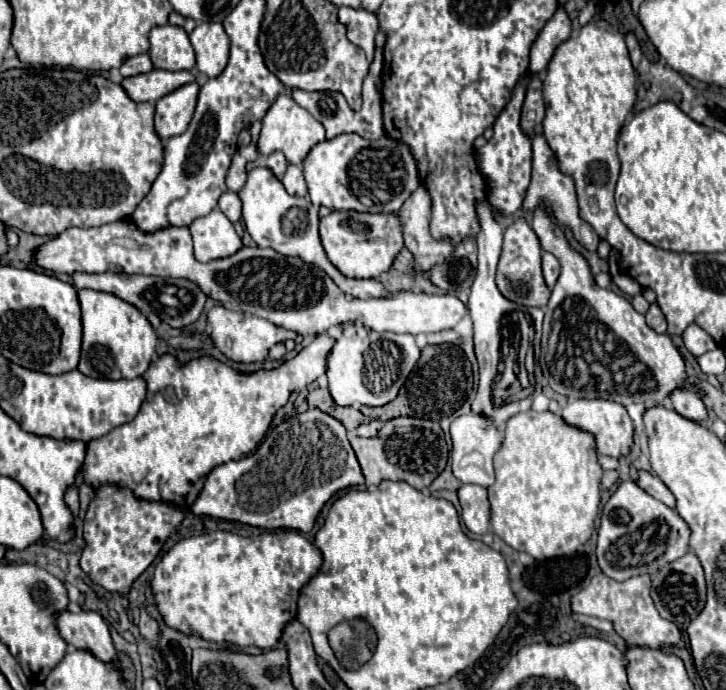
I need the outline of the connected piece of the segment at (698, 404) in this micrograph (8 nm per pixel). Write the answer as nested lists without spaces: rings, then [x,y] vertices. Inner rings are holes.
[[[675,391],[675,395],[671,395],[671,407],[689,421],[695,423],[707,421],[707,407],[701,401],[701,397],[695,395],[693,391]]]

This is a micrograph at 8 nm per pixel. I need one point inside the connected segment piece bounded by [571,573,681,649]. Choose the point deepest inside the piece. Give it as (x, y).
(627, 605)

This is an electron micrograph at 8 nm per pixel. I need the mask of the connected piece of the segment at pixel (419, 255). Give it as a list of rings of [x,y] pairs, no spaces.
[[[423,185],[403,203],[399,209],[403,219],[403,237],[407,249],[415,257],[415,271],[429,271],[435,263],[443,263],[455,249],[449,241],[435,241],[429,235],[429,217],[431,217],[431,199]]]

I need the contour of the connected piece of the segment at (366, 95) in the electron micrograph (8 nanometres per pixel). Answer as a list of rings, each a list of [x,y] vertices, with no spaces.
[[[377,49],[375,57],[371,61],[371,67],[369,67],[369,75],[365,77],[365,83],[363,83],[363,107],[359,111],[353,111],[347,105],[345,97],[341,93],[333,93],[333,91],[309,93],[303,89],[293,89],[293,99],[303,109],[307,109],[317,121],[323,123],[323,127],[327,131],[327,139],[333,139],[333,137],[343,135],[343,133],[357,133],[363,139],[381,139],[385,135],[383,121],[381,121],[381,95],[377,89],[377,83],[381,79],[381,69],[383,69],[383,53],[381,53],[381,49]]]

